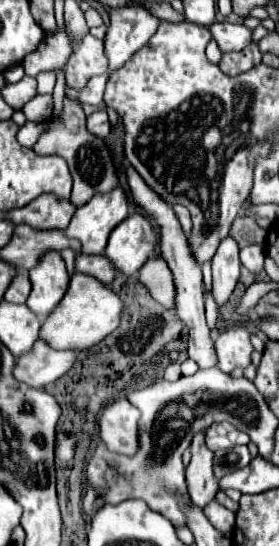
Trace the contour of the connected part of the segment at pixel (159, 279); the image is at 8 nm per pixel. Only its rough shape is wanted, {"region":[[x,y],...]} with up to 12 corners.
{"region":[[161,255],[149,257],[139,281],[165,307],[175,305],[173,275]]}

